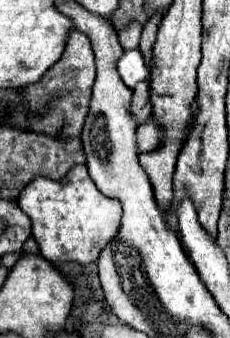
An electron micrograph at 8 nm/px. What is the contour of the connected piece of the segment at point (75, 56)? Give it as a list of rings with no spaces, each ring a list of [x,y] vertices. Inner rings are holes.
[[[73,30],[69,34],[67,48],[63,56],[57,60],[57,64],[51,66],[39,82],[29,84],[23,90],[23,98],[29,102],[29,114],[27,114],[29,128],[27,130],[49,134],[55,138],[79,136],[85,116],[89,112],[93,80],[95,80],[95,58],[93,58],[89,38],[83,32]]]

